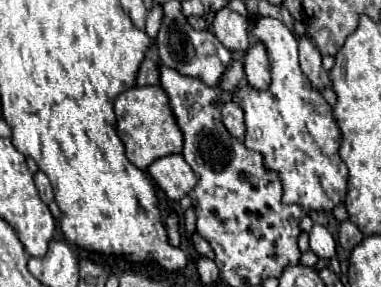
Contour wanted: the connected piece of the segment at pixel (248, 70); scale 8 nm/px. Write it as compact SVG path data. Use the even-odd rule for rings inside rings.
M262 43L252 45L244 55L244 73L252 89L264 91L270 85L270 63Z

